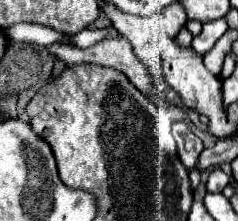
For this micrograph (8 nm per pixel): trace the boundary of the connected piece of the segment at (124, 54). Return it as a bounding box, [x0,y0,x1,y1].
[63,37,155,95]

